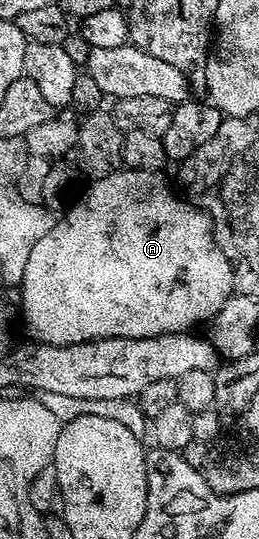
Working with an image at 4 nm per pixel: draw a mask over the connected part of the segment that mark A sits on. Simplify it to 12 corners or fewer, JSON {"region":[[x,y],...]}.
{"region":[[117,169],[25,264],[40,343],[206,324],[235,291],[210,216]]}

